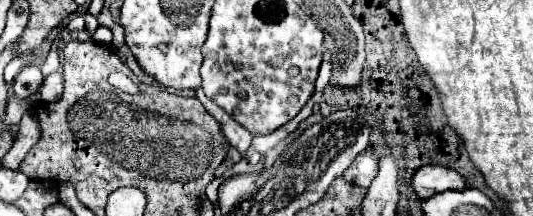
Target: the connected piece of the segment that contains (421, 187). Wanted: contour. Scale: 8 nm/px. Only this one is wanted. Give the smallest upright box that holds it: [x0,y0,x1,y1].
[412,165,466,199]

